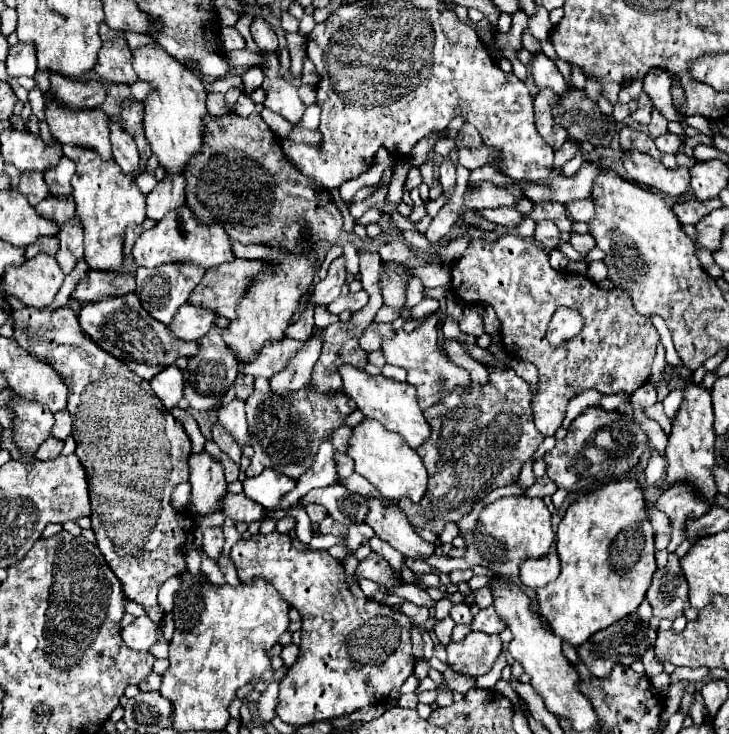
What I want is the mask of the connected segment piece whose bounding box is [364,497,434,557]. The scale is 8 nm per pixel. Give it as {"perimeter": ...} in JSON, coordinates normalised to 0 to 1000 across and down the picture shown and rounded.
{"perimeter":[[[502,677],[505,699],[502,699],[502,713],[513,721],[513,726],[535,740],[540,748],[546,748],[557,759],[571,759],[571,756],[593,756],[595,743],[584,740],[562,715],[560,704],[554,702],[551,693],[543,691],[543,685],[527,685],[524,680],[516,677]]]}

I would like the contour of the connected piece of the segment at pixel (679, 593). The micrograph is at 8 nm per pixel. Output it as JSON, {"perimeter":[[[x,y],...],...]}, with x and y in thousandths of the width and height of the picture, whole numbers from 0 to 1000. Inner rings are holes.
{"perimeter":[[[927,753],[916,756],[914,772],[900,775],[886,816],[897,830],[897,841],[905,843],[927,843],[947,827],[944,792]]]}

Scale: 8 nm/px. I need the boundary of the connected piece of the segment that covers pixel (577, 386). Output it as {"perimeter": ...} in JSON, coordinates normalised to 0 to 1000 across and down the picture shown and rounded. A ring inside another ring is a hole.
{"perimeter":[[[691,317],[678,331],[647,326],[634,353],[620,364],[620,391],[639,413],[675,416],[689,443],[689,465],[697,486],[735,497],[738,530],[730,557],[733,576],[749,595],[763,590],[774,574],[779,546],[798,533],[820,530],[829,538],[848,533],[870,535],[892,514],[894,489],[905,467],[894,437],[872,426],[853,394],[829,396],[801,375],[763,369],[746,337],[730,326],[705,317]],[[768,416],[793,421],[804,443],[796,459],[757,473],[749,462],[749,446]]]}

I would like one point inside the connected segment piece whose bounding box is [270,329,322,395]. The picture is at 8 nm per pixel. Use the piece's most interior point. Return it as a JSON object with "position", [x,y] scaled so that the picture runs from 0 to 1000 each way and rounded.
{"position":[405,512]}

